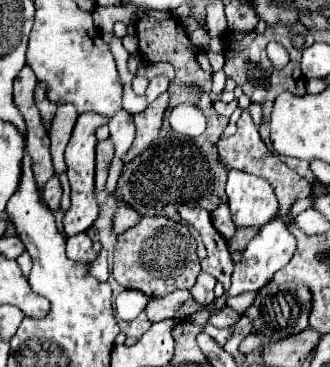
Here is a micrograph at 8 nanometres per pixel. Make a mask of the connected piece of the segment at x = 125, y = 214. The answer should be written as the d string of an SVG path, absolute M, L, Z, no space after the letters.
M117 201L117 213L113 219L113 233L121 233L123 229L127 229L129 225L135 225L135 221L139 221L141 215L137 215L133 209L127 209L127 205L121 205L121 201Z

